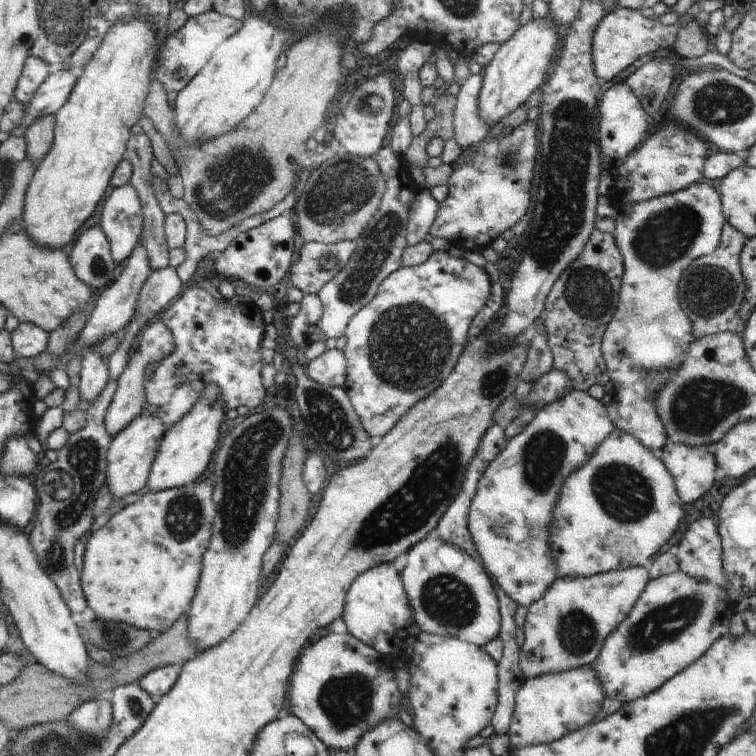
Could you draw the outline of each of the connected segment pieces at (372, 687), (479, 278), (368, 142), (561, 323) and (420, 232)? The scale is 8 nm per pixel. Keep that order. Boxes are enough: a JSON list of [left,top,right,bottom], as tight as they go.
[[288,632,405,750],[342,250,492,440],[332,74,395,158],[541,228,623,391],[406,186,440,246]]

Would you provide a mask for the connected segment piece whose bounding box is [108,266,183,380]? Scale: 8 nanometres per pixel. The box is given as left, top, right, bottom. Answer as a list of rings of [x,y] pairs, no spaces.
[[[170,266],[152,271],[148,278],[146,278],[146,282],[142,284],[142,290],[139,292],[135,314],[125,328],[125,335],[123,336],[121,344],[118,345],[116,351],[108,357],[108,374],[110,378],[117,380],[121,375],[129,359],[129,354],[138,348],[136,340],[138,339],[138,334],[141,332],[141,328],[148,323],[149,319],[154,318],[156,314],[166,309],[172,300],[176,300],[176,298],[180,296],[180,290],[182,290],[183,286],[182,283],[176,269]]]

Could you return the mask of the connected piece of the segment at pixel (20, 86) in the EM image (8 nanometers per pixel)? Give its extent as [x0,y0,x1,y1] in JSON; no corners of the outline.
[14,57,49,104]

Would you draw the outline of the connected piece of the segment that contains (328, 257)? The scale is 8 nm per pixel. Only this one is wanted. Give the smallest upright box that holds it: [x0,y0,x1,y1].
[290,240,356,295]

